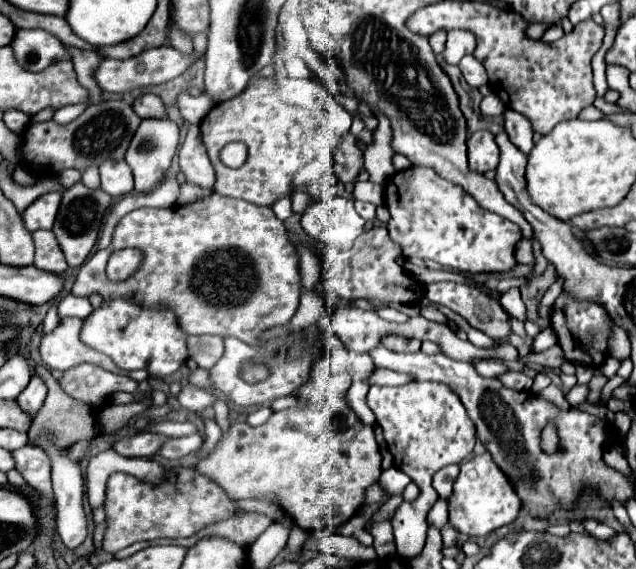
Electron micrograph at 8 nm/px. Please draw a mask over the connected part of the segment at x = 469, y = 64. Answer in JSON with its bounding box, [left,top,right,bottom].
[459,54,487,88]

